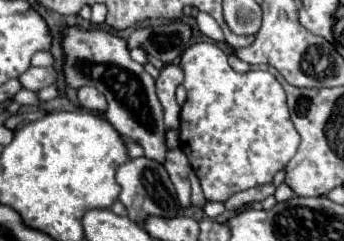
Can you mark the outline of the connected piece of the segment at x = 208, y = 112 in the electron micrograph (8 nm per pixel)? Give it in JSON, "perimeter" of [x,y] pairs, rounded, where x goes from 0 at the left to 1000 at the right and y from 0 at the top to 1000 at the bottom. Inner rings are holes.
{"perimeter":[[[625,178],[555,187],[526,228],[526,278],[538,303],[532,361],[544,369],[544,419],[526,444],[520,618],[544,643],[561,710],[573,718],[596,826],[654,834],[677,801],[788,759],[799,718],[840,676],[869,602],[869,552],[840,485],[817,344],[782,295],[689,303],[660,261],[660,228]]]}

